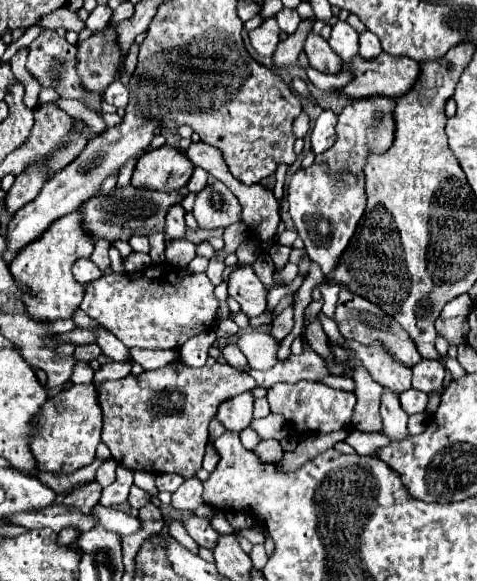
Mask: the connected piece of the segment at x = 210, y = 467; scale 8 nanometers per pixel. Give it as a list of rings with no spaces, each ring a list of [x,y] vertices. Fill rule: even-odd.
[[[209,443],[209,445],[207,445],[207,453],[205,453],[202,467],[211,473],[214,471],[215,465],[217,465],[217,461],[219,461],[219,455],[217,455],[215,447]]]

